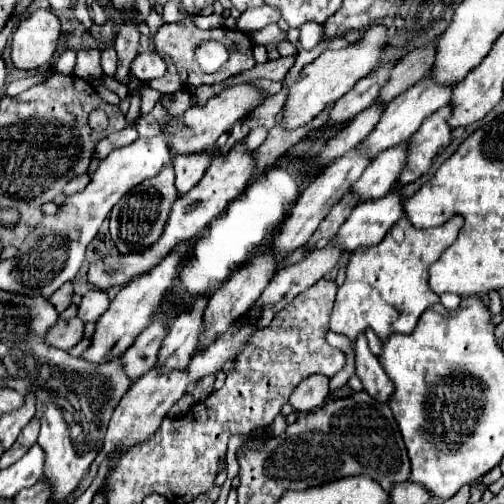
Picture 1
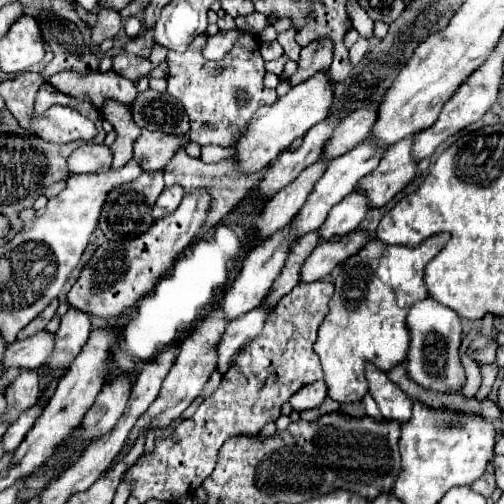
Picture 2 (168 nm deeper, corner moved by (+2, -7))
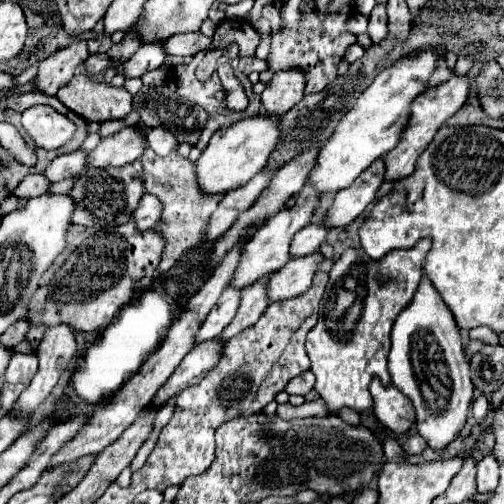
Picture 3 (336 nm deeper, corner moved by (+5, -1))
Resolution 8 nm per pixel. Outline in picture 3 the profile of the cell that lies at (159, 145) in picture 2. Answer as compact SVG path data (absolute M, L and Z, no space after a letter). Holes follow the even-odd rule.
M125 126L109 138L103 138L97 148L87 152L87 168L125 166L143 156L147 146L145 134L137 126Z

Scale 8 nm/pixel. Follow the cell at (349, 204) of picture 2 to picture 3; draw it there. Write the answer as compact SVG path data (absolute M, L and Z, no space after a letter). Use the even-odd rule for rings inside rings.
M309 224L295 234L295 238L291 240L289 254L295 258L305 256L305 254L313 254L319 248L319 244L325 240L325 236L327 236L327 230L323 230L321 224L315 224L315 226Z

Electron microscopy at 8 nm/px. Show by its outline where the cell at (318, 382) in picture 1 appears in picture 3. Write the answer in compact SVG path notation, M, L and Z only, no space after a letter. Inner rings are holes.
M307 370L307 372L291 378L291 382L287 382L287 386L285 386L285 392L305 396L313 388L313 384L315 384L315 376L311 374L311 370Z

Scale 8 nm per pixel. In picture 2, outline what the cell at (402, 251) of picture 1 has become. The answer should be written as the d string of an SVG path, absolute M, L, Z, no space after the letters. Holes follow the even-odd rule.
M440 232L430 236L426 242L418 246L388 246L382 244L378 238L368 242L358 254L350 256L344 264L344 276L336 278L336 292L330 300L330 310L318 330L318 340L314 344L314 352L322 360L324 368L324 382L328 386L328 396L336 402L358 402L368 392L368 384L364 378L364 362L376 364L380 370L388 372L392 366L402 362L408 352L410 332L406 328L406 316L414 302L424 300L428 290L424 286L424 268L426 264L446 246L450 240L448 232Z

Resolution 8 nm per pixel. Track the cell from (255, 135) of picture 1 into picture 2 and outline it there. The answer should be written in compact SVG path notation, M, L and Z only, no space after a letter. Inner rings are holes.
M202 146L202 160L204 162L220 162L224 158L234 158L234 148L220 148L220 146Z

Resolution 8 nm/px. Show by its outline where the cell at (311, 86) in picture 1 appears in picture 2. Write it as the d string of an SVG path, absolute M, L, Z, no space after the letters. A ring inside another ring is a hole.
M318 72L318 76L312 76L304 80L302 84L292 86L292 90L278 98L270 108L264 106L260 112L254 114L254 118L248 124L248 130L244 136L234 144L238 148L238 164L244 172L258 172L270 162L278 158L278 154L292 146L298 138L302 138L316 122L324 120L330 114L332 102L334 102L334 80L330 80L330 72Z

